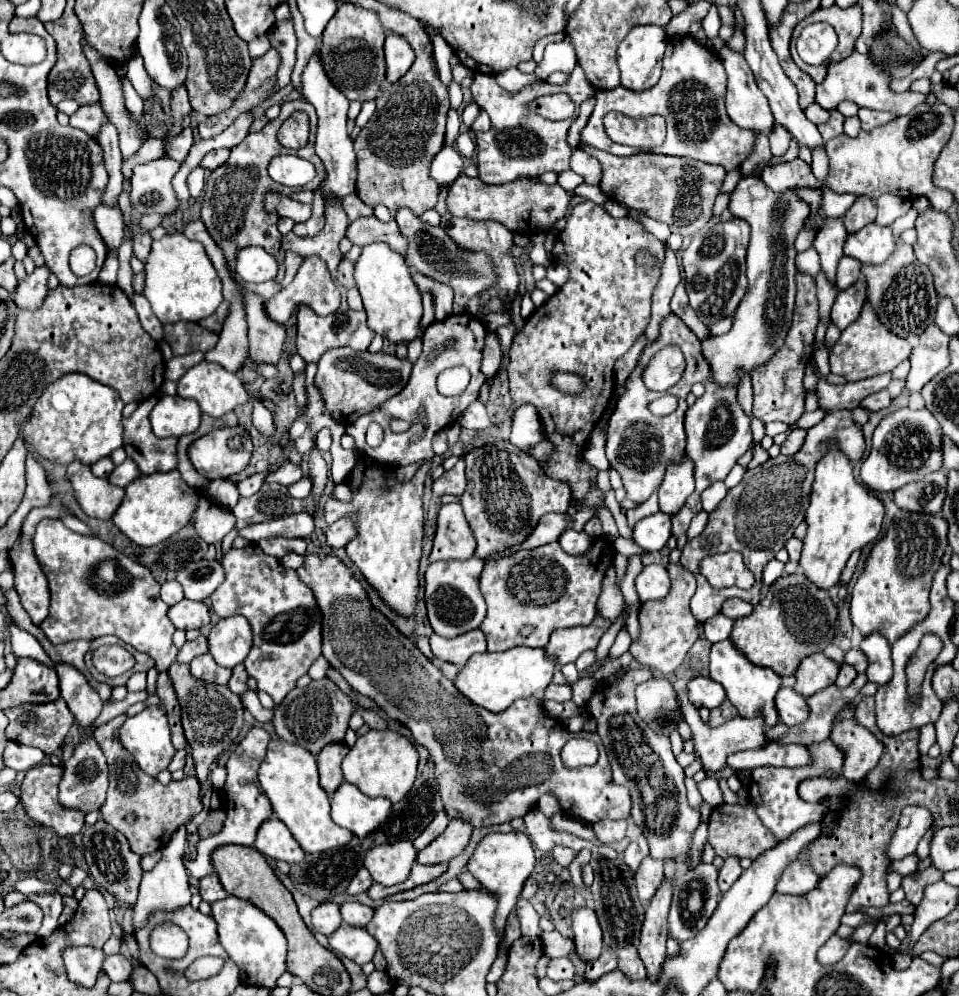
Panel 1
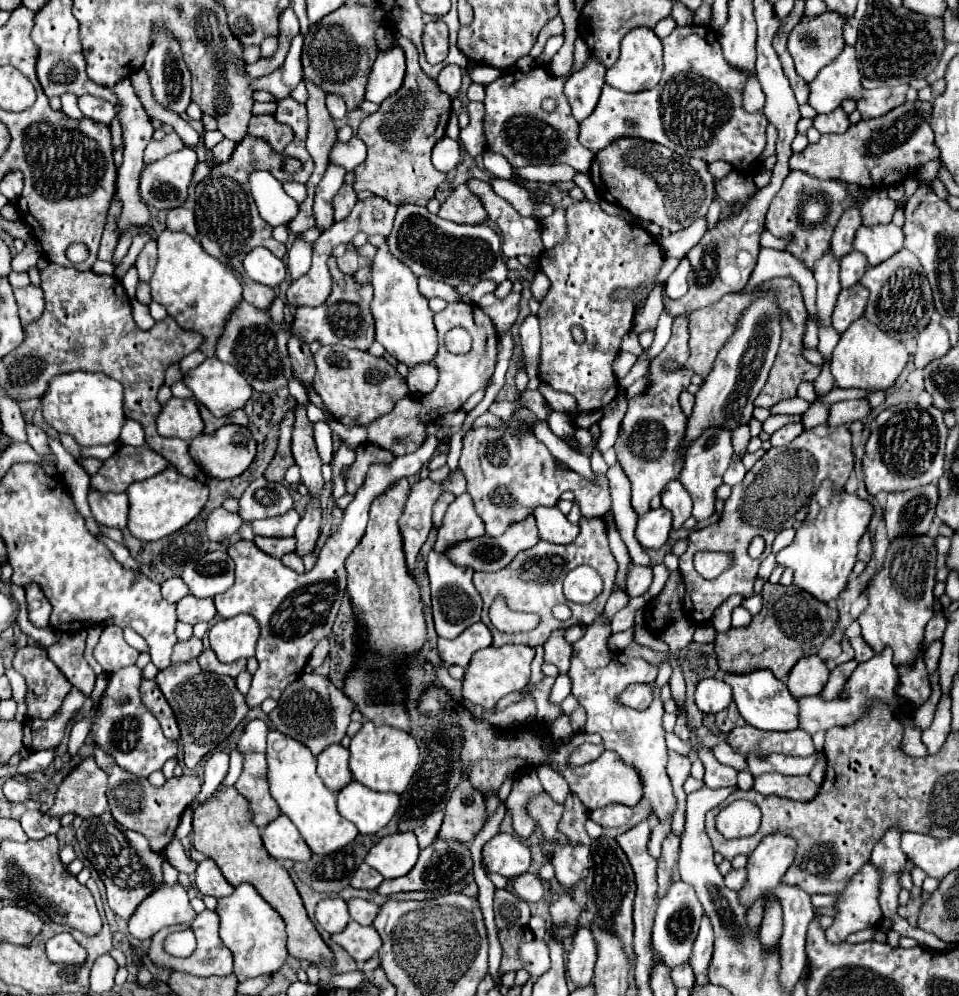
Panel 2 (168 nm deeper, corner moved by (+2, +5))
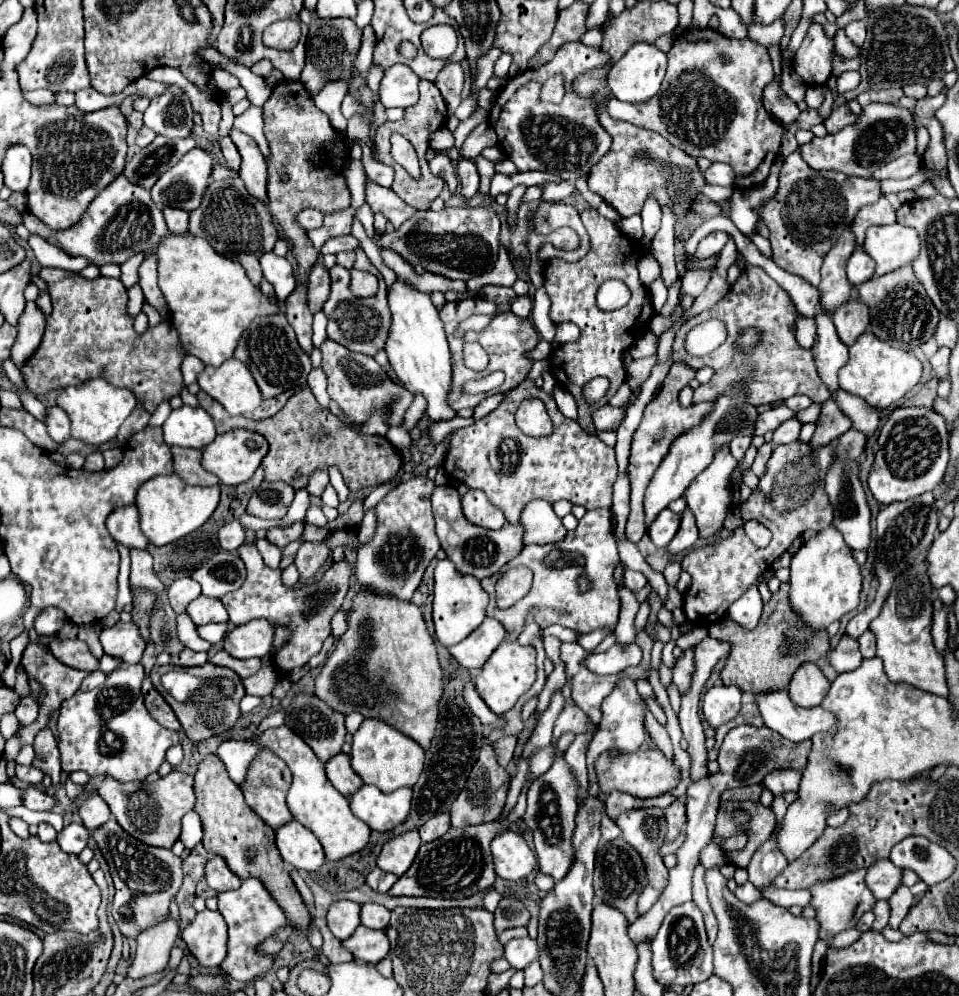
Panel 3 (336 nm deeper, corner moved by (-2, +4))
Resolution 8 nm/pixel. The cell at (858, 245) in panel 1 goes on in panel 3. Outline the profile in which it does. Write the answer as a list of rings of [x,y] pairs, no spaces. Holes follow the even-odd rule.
[[[899,223],[871,227],[867,229],[863,249],[877,263],[875,275],[883,275],[913,263],[913,259],[919,255],[919,235],[915,229]]]

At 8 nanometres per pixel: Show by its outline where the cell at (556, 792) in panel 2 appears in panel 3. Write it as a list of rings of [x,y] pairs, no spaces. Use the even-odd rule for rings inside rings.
[[[565,699],[565,709],[561,711],[561,715],[557,717],[555,721],[555,729],[553,729],[553,741],[565,733],[565,731],[571,731],[571,733],[593,733],[596,727],[590,723],[589,718],[577,705],[573,699]]]

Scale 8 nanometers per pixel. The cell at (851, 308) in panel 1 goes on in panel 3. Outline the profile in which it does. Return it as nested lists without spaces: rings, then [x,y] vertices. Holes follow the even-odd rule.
[[[853,299],[847,301],[845,305],[841,305],[835,315],[833,315],[833,323],[837,327],[837,335],[845,345],[853,345],[857,341],[857,337],[867,331],[869,325],[869,311],[867,305],[863,305],[861,301]]]

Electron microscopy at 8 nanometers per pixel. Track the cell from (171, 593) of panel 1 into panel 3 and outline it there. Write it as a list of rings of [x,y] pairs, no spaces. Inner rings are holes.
[[[183,577],[183,579],[177,579],[169,587],[167,595],[169,595],[169,603],[171,603],[173,611],[179,615],[179,613],[185,613],[187,605],[201,595],[201,585],[197,581],[193,581],[191,577]]]

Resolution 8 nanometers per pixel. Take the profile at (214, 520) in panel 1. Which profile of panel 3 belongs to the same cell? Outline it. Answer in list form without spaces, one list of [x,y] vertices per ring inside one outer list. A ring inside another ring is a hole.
[[[231,521],[219,529],[219,545],[225,551],[235,551],[245,543],[245,529],[239,521]]]

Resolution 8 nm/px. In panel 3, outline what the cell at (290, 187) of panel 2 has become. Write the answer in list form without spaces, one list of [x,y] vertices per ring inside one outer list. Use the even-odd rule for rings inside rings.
[[[251,105],[243,115],[235,117],[235,123],[233,123],[231,129],[239,129],[239,131],[251,135],[251,137],[257,141],[257,145],[259,145],[263,157],[267,159],[269,151],[267,151],[267,141],[265,141],[265,135],[263,135],[263,117],[261,117],[261,107]]]

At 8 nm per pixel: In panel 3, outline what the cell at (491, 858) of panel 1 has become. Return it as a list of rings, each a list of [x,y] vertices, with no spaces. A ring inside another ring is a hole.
[[[507,829],[491,841],[495,871],[507,881],[525,879],[537,867],[537,857],[527,845],[523,833]]]

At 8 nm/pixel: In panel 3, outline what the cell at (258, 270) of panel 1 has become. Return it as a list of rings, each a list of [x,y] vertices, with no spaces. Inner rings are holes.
[[[271,251],[261,257],[261,267],[265,279],[273,285],[277,299],[285,301],[295,289],[295,275],[291,263],[285,257],[279,257]]]

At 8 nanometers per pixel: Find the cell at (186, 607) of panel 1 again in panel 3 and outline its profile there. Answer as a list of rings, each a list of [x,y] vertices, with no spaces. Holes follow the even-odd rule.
[[[197,597],[195,601],[189,603],[187,615],[195,625],[207,625],[207,623],[225,623],[229,621],[229,615],[219,599],[211,597]]]

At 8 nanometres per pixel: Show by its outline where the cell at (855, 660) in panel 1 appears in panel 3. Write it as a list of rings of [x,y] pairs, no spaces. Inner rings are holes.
[[[865,631],[857,641],[859,641],[859,645],[861,645],[861,655],[863,655],[865,659],[875,657],[875,635],[873,635],[871,631]]]

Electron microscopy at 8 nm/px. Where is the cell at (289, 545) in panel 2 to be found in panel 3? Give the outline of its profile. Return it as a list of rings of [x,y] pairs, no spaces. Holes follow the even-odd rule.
[[[257,539],[255,545],[257,545],[263,561],[265,561],[271,569],[277,569],[277,567],[279,567],[279,561],[281,561],[281,551],[279,551],[279,547],[271,545],[267,539]]]

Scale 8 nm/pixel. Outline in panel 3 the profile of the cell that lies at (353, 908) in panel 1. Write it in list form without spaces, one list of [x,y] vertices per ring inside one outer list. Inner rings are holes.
[[[365,903],[361,907],[361,923],[369,929],[385,929],[389,925],[391,911],[377,905],[377,903]]]

